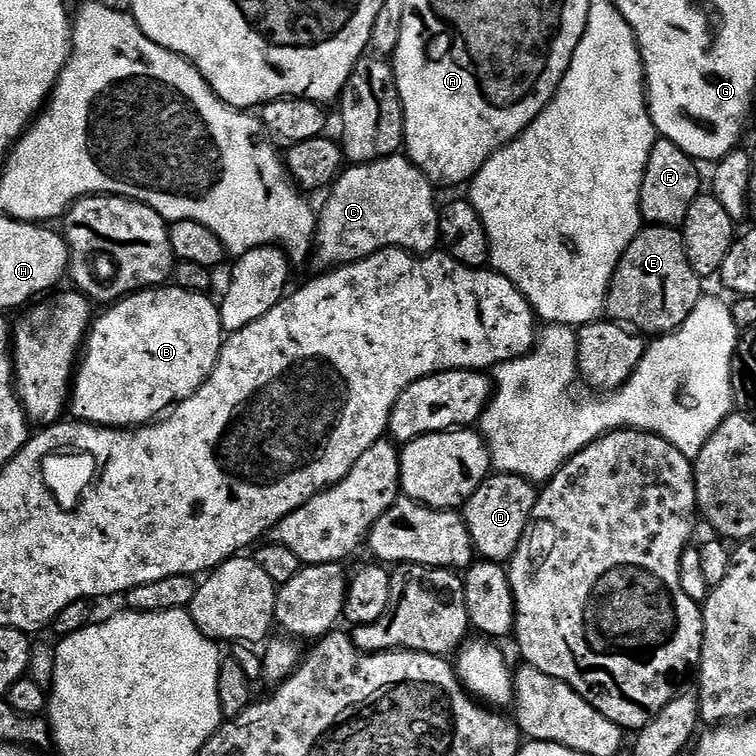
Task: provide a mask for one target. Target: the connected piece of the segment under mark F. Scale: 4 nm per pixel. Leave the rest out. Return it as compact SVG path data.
M657 139L646 162L640 191L640 215L645 225L658 228L680 228L683 225L690 202L694 202L694 198L702 192L700 172L696 168L699 168L697 161L674 146L674 142Z

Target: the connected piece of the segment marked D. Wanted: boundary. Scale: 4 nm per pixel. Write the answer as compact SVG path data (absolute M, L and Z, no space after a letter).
M492 474L481 479L480 489L473 492L462 509L464 521L470 530L473 549L483 559L492 560L495 564L504 564L511 560L518 550L526 526L532 521L537 495L537 485L520 476Z

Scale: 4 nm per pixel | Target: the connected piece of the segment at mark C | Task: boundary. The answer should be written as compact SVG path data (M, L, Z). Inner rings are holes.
M407 155L387 156L373 164L357 164L345 167L327 193L328 201L318 212L314 260L324 266L353 264L365 260L387 248L401 248L403 252L427 254L441 247L440 208L436 204L436 192L432 181L427 180Z

